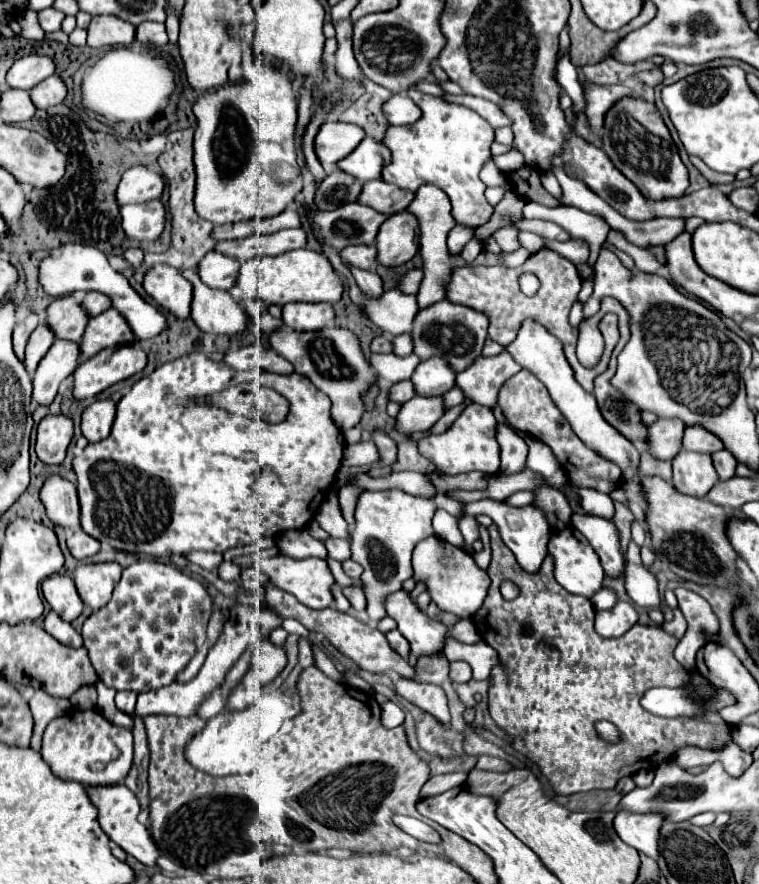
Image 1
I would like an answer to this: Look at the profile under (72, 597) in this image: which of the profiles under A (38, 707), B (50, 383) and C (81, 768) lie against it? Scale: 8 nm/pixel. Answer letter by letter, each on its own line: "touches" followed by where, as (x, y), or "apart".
A: apart
B: apart
C: apart

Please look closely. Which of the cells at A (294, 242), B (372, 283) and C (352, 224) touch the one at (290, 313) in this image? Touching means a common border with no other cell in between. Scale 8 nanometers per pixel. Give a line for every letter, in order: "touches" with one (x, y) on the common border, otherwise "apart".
A: apart
B: apart
C: apart

